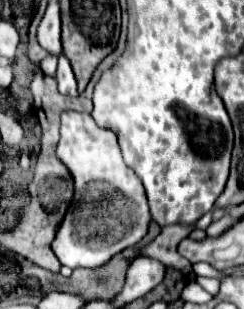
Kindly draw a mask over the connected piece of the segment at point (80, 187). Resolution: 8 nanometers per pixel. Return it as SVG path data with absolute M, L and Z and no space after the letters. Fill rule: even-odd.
M63 112L61 114L61 140L57 146L57 156L71 170L75 180L75 200L71 210L65 214L63 224L51 244L59 262L71 270L89 268L97 270L111 262L111 258L127 246L137 244L151 222L147 196L141 180L123 162L117 136L105 128L99 128L89 114ZM79 234L111 234L111 238L121 238L105 246L89 246Z

